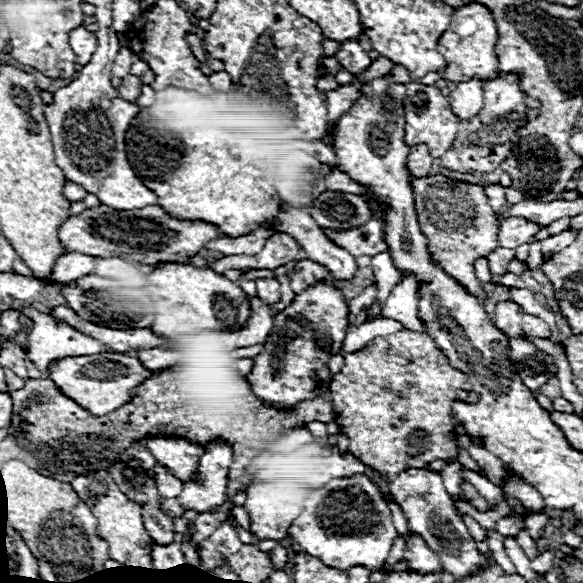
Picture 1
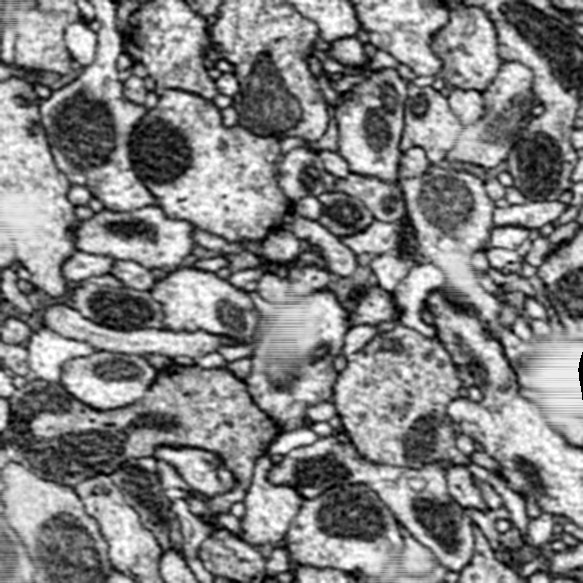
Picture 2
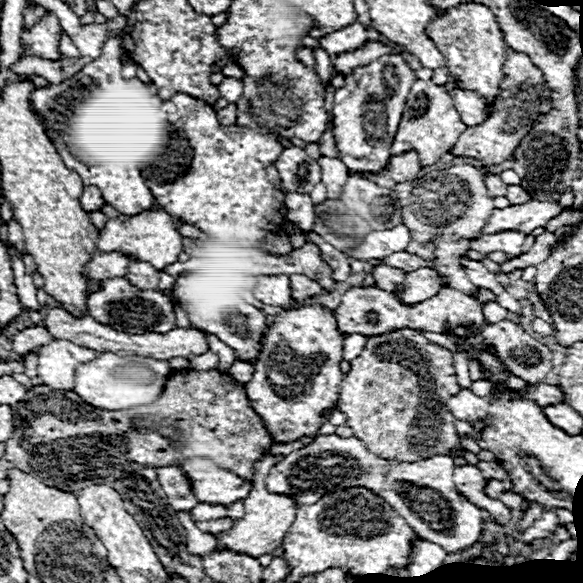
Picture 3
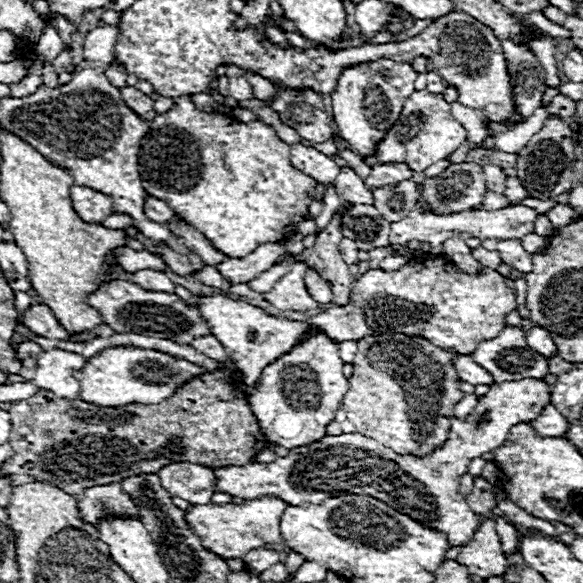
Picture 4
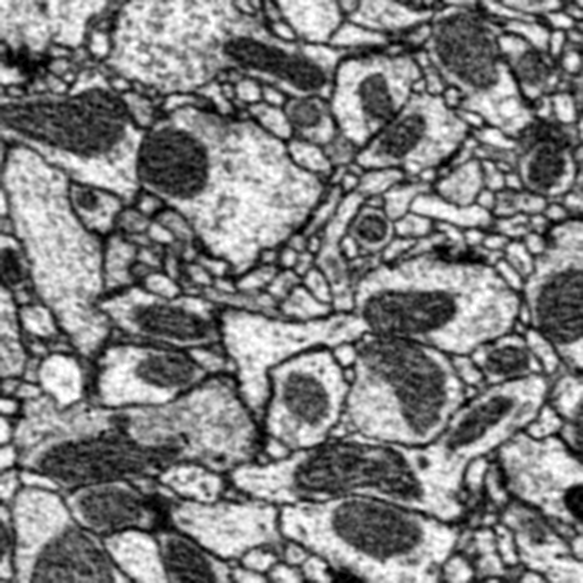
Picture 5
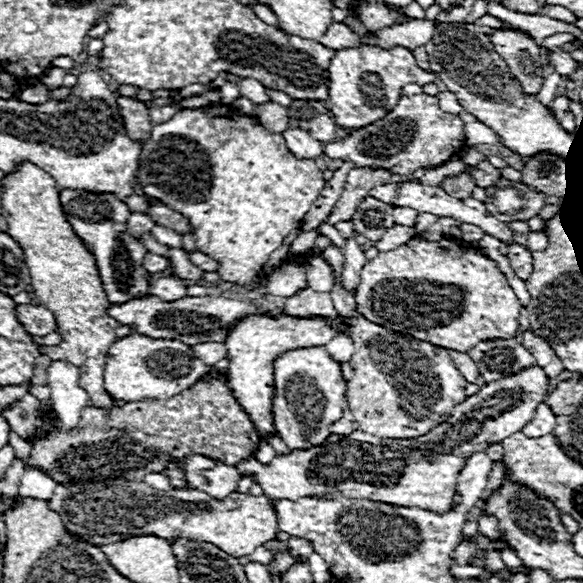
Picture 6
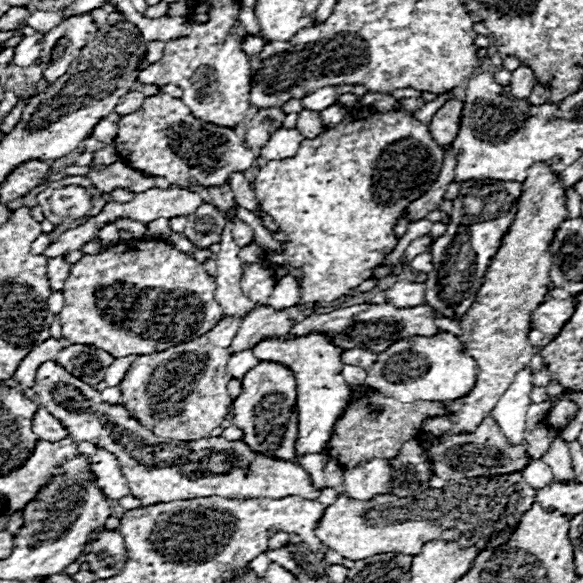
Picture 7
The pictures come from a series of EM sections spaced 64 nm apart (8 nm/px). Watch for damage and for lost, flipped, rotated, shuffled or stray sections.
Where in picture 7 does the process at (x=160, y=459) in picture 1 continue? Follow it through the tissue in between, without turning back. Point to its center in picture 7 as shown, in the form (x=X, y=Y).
(x=156, y=470)

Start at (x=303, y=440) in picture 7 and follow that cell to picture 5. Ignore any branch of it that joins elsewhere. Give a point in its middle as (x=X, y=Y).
(x=455, y=306)

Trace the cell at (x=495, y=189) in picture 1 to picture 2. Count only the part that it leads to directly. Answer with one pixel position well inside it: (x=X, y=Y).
(x=494, y=189)

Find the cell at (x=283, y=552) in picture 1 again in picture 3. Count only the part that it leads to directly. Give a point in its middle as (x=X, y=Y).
(x=278, y=571)

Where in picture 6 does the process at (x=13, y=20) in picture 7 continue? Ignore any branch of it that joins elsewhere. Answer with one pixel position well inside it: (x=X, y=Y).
(x=519, y=2)

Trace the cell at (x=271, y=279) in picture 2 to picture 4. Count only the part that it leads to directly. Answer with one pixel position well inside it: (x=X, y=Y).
(x=289, y=294)

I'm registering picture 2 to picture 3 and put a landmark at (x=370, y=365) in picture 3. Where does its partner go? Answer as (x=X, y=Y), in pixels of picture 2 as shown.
(x=369, y=363)

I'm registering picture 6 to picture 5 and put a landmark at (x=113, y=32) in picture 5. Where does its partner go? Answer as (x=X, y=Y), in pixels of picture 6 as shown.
(x=109, y=34)

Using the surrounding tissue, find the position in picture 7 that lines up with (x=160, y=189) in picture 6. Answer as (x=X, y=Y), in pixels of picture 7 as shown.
(x=424, y=185)

